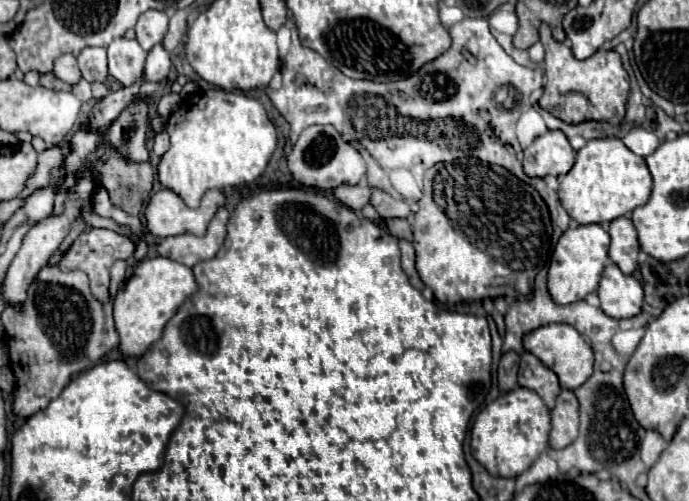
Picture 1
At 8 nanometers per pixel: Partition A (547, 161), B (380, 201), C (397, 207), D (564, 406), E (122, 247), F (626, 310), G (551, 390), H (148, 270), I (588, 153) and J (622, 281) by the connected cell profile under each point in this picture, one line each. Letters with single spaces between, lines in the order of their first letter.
A
B C
D
E
F J
G
H
I

